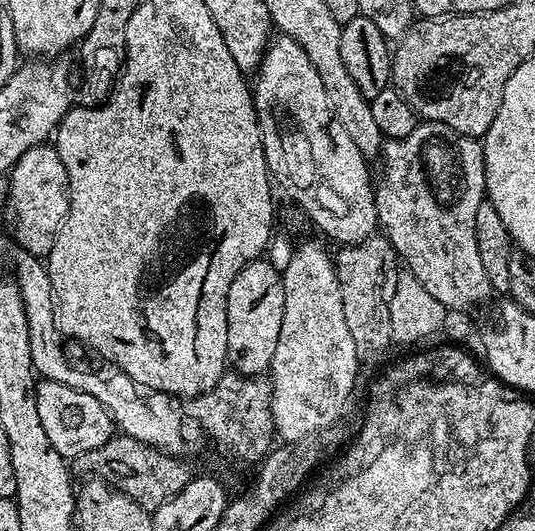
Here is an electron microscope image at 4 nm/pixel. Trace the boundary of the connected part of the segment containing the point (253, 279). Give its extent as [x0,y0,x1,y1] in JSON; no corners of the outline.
[228,260,284,378]

